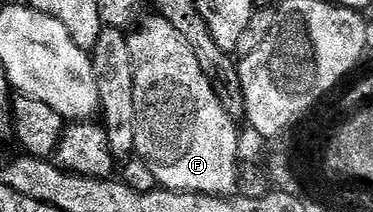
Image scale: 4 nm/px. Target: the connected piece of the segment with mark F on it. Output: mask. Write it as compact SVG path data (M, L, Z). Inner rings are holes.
M159 16L151 17L145 17L139 23L138 28L133 29L128 34L130 56L134 64L134 116L136 117L136 127L134 128L135 157L140 158L149 166L150 171L156 177L157 183L165 190L185 190L186 192L194 192L195 194L215 194L217 196L231 195L235 191L232 189L236 186L236 161L240 158L240 134L236 131L235 124L232 123L235 122L233 115L226 112L226 108L218 100L218 96L214 92L212 81L204 75L202 68L198 68L198 56L194 56L190 44L186 44L186 40L182 40L182 36L178 36L178 32L174 32L172 25L164 18Z

